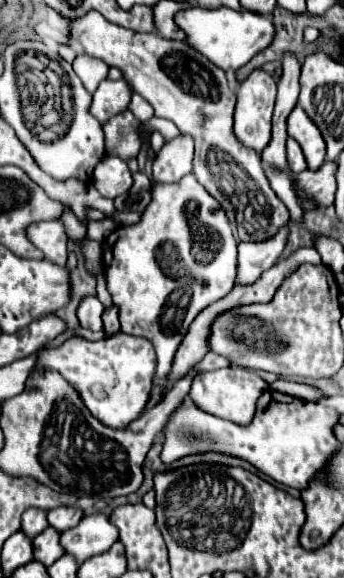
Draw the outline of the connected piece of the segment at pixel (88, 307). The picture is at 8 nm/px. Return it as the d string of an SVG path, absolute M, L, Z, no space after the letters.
M84 296L76 310L80 326L88 330L102 330L102 314L104 306L98 302L96 296Z

